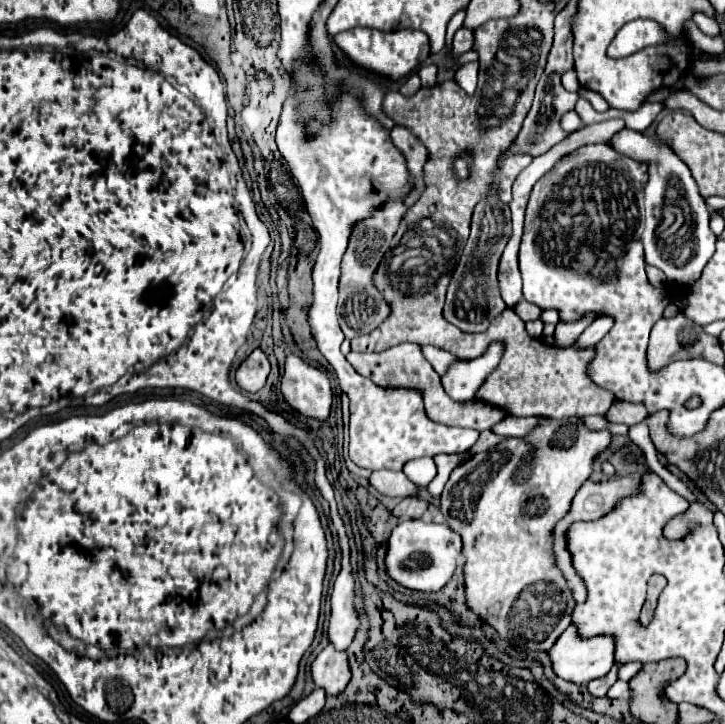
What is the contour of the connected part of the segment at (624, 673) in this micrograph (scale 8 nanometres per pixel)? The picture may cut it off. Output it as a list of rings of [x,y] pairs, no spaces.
[[[629,662],[629,664],[625,664],[625,666],[619,670],[619,678],[625,680],[625,682],[629,682],[641,668],[643,668],[641,662]]]

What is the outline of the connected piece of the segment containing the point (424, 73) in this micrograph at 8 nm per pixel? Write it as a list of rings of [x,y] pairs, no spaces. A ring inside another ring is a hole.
[[[435,64],[421,66],[419,68],[419,76],[421,76],[421,86],[425,86],[425,88],[437,84],[437,66]]]

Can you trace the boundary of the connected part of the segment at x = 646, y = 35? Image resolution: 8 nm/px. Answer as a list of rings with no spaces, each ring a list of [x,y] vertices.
[[[635,20],[625,24],[619,34],[613,38],[613,42],[609,44],[607,54],[611,58],[623,58],[623,56],[631,56],[633,52],[651,46],[651,44],[661,44],[667,40],[665,30],[661,30],[661,26],[657,26],[657,22],[651,20]]]

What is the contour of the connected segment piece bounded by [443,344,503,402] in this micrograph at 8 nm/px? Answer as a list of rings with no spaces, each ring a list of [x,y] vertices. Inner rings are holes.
[[[491,344],[485,356],[453,364],[453,368],[449,368],[449,372],[443,376],[443,388],[447,396],[455,402],[467,402],[475,398],[485,378],[499,366],[501,354],[503,344]]]

